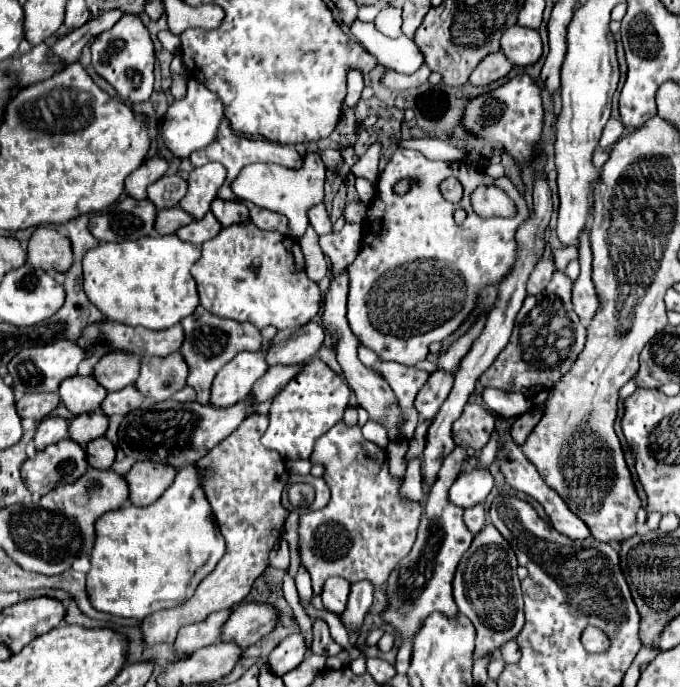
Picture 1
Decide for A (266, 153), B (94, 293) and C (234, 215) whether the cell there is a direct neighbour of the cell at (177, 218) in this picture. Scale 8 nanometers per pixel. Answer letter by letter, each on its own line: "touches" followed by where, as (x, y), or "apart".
A: apart
B: touches (165, 234)
C: apart

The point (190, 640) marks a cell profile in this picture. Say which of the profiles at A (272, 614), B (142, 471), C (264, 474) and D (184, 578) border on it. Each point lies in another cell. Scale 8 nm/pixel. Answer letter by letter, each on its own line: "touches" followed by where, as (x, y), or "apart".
A: touches (224, 623)
B: apart
C: touches (199, 621)
D: apart

